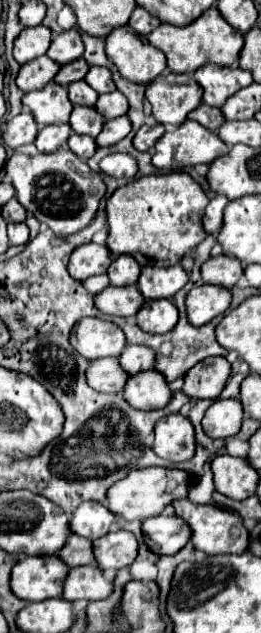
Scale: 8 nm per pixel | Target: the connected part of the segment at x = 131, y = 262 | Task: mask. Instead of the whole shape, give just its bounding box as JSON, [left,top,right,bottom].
[108,255,142,287]

